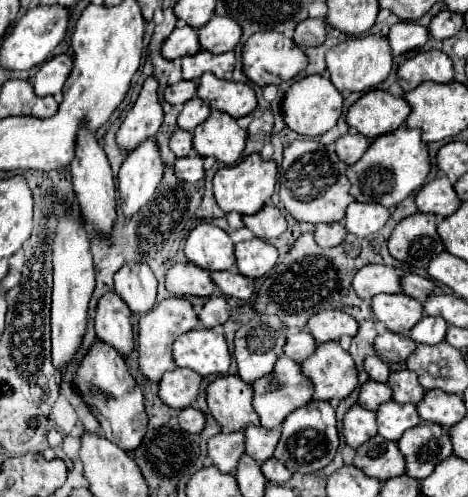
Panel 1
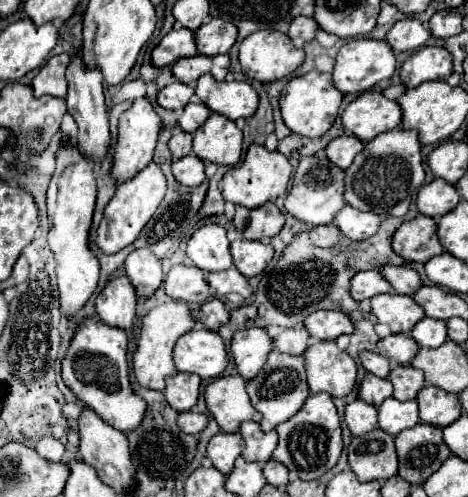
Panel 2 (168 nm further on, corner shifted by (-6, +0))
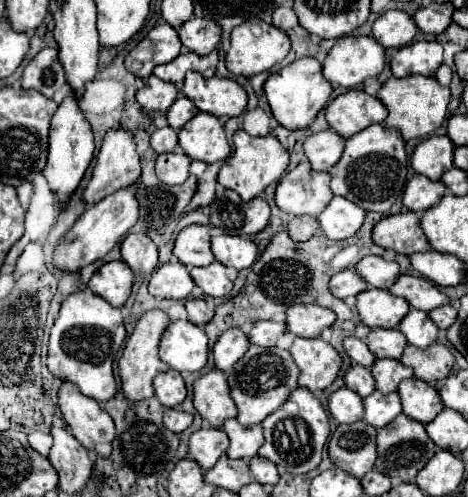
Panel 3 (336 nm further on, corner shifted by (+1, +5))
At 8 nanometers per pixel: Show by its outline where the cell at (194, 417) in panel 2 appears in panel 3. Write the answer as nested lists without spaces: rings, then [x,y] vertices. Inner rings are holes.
[[[175,407],[175,409],[165,409],[163,423],[165,423],[165,427],[171,429],[173,433],[183,433],[185,429],[191,427],[193,415],[191,415],[191,413],[185,413],[185,411],[179,409],[179,407]]]

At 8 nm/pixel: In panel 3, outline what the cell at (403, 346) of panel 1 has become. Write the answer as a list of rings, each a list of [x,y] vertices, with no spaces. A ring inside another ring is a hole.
[[[373,329],[367,337],[367,345],[375,357],[399,359],[407,347],[407,339],[399,329]]]

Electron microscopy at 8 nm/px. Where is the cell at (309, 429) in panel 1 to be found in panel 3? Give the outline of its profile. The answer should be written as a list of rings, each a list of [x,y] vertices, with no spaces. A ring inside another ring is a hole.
[[[297,387],[291,397],[275,411],[271,413],[263,423],[265,431],[265,443],[259,449],[259,455],[273,461],[279,471],[293,473],[293,475],[305,475],[321,463],[321,453],[329,437],[329,417],[323,409],[321,401],[305,387]]]

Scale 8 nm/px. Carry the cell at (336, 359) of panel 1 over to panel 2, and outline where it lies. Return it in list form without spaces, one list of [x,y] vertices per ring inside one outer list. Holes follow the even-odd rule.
[[[316,342],[304,352],[308,386],[312,394],[326,392],[332,398],[348,396],[356,384],[356,362],[336,342]]]

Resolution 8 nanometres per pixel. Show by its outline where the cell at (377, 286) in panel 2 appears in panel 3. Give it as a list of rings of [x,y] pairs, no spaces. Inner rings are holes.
[[[343,269],[331,277],[329,289],[337,299],[345,299],[349,295],[359,295],[367,289],[367,285],[365,281],[361,281],[361,277],[357,277],[355,269]]]

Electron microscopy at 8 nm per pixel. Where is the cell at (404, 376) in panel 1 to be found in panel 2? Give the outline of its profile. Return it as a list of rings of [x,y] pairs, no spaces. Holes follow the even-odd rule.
[[[394,366],[388,380],[394,384],[396,400],[414,400],[424,386],[424,374],[412,366]]]

